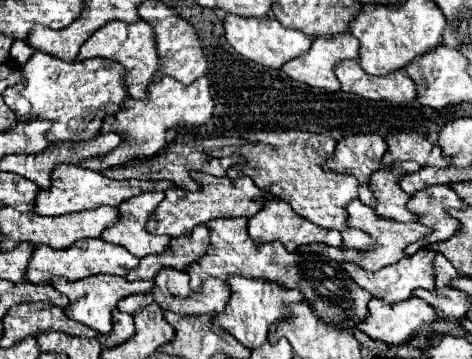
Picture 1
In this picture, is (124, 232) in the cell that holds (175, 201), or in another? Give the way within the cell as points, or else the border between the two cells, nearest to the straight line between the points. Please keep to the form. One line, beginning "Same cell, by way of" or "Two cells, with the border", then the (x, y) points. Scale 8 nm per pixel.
Two cells, with the border (165, 191), (164, 200), (159, 203), (154, 217), (148, 220), (146, 226), (150, 232), (157, 235), (166, 235), (171, 239)

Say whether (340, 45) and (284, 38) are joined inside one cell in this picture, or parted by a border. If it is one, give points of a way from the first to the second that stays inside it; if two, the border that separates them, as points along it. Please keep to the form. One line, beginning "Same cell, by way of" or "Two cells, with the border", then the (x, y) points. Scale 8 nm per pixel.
Two cells, with the border (282, 69), (284, 64), (287, 64), (290, 60), (294, 60), (294, 58), (308, 52), (312, 47), (313, 39)

